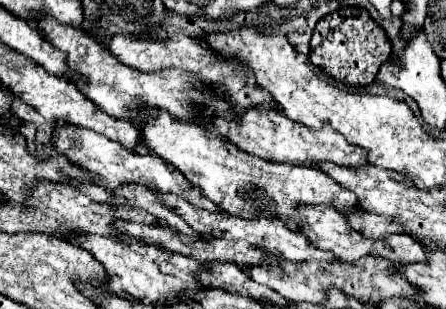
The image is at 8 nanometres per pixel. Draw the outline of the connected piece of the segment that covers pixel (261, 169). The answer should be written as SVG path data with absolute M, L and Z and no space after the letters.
M153 110L149 114L151 116L141 124L143 144L137 152L141 152L143 146L151 148L159 158L175 166L193 186L201 188L209 200L225 208L227 214L241 218L279 218L289 224L289 218L297 218L297 206L305 204L327 204L337 212L361 210L355 194L333 182L323 170L265 162L237 150L229 140L201 130L201 126L175 122L163 110Z

